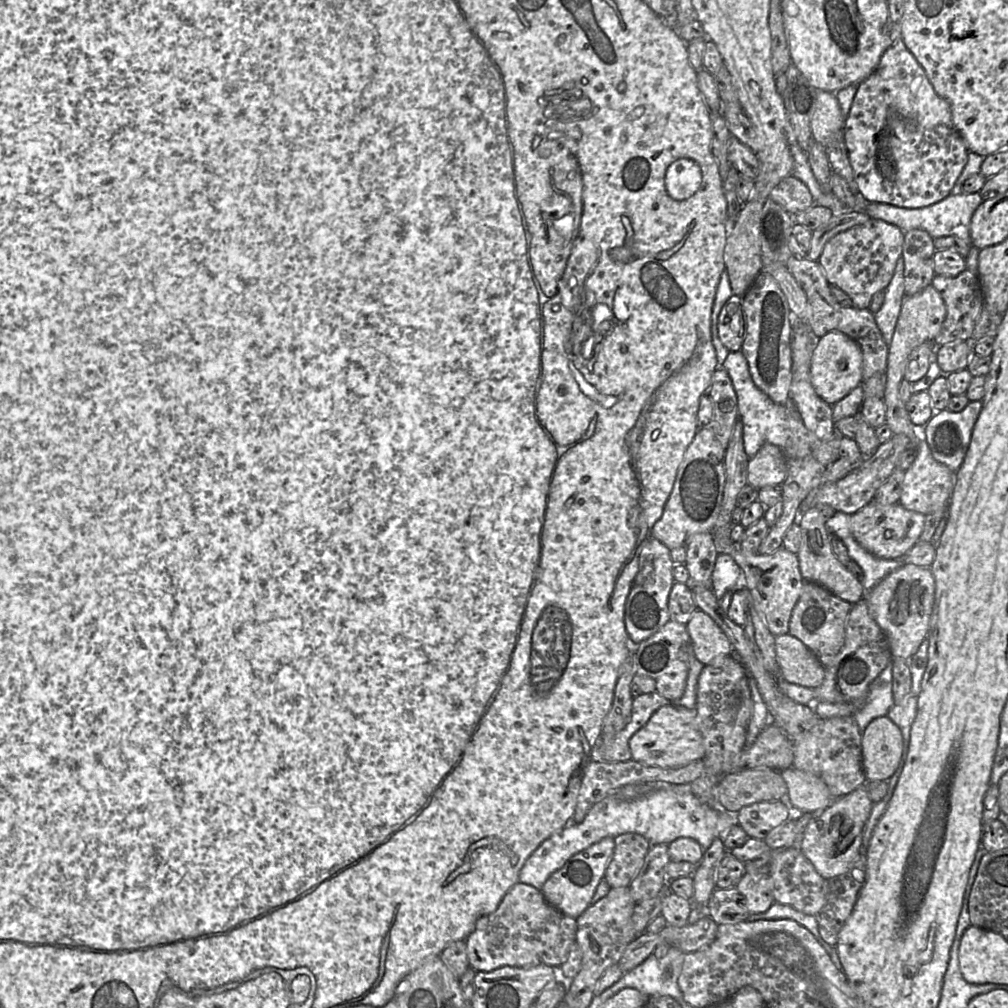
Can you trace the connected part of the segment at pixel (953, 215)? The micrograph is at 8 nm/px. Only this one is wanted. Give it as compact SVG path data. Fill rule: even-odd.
M953 192L943 200L922 208L904 208L885 203L867 203L865 212L871 219L880 219L886 223L895 225L906 232L913 229L922 229L933 238L956 236L966 242L970 242L970 222L973 213L983 202L979 192L964 194Z

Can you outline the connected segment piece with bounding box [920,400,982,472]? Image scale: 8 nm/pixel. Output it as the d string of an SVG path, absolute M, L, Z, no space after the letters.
M982 400L969 401L960 412L947 408L935 412L920 432L935 460L956 472L967 452L973 427L982 408Z

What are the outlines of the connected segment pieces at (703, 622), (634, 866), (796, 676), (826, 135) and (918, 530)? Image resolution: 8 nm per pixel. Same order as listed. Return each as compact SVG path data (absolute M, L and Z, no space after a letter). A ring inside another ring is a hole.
M696 610L686 625L694 657L703 665L732 654L732 646L715 621L702 610Z
M624 833L614 840L614 851L604 880L610 888L629 887L640 871L651 844L637 833Z
M789 633L775 637L779 677L806 688L819 687L825 678L825 667L797 638Z
M817 90L815 111L811 118L814 141L825 149L843 134L845 117L834 93Z
M871 501L850 518L851 533L860 546L874 556L887 560L903 558L919 541L924 525L923 514L907 510L900 503L881 505Z

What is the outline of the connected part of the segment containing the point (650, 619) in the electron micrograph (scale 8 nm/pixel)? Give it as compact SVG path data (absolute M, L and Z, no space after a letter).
M650 537L639 555L639 569L624 609L625 629L632 645L648 639L670 621L668 599L674 584L671 550L659 540Z

